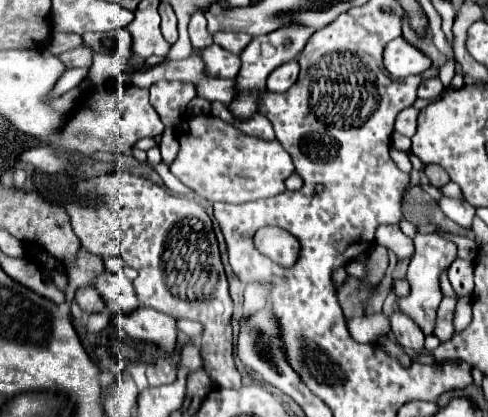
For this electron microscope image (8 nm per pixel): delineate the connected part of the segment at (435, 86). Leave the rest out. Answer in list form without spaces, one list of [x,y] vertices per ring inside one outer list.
[[[431,78],[431,80],[421,82],[421,86],[419,86],[419,90],[417,90],[417,96],[429,100],[429,98],[437,98],[437,96],[441,94],[441,90],[443,90],[441,80],[439,80],[439,78]]]

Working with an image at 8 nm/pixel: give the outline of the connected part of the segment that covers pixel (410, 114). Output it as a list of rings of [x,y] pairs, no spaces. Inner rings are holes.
[[[407,108],[407,110],[401,110],[397,114],[395,132],[411,138],[415,134],[415,126],[417,126],[417,110],[415,108]]]

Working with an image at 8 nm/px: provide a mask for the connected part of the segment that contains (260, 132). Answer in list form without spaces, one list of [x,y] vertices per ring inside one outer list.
[[[257,114],[245,122],[239,124],[239,130],[249,134],[249,136],[257,136],[257,138],[263,138],[263,140],[273,140],[275,138],[275,132],[273,132],[273,126],[271,122],[263,116],[263,114]]]

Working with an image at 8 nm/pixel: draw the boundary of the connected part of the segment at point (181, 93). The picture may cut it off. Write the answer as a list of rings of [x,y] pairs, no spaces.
[[[155,82],[149,90],[151,104],[167,128],[173,128],[181,120],[189,100],[197,96],[197,86],[191,82]]]

